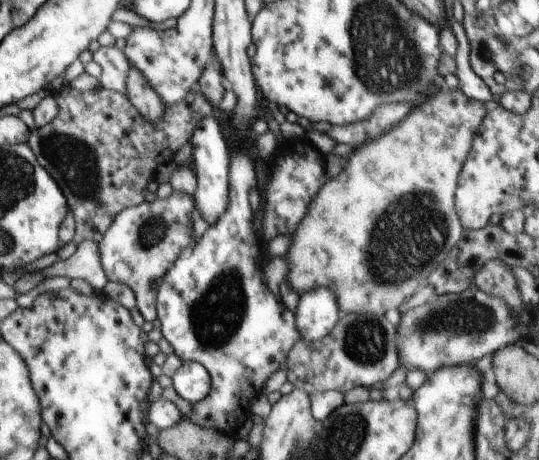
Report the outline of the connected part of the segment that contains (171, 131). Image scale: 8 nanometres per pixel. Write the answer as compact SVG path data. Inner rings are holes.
M70 84L63 89L54 96L59 106L57 115L50 124L34 131L30 130L27 143L32 152L35 152L40 166L54 178L66 197L68 208L75 220L73 241L77 246L85 240L99 243L115 215L125 208L145 201L144 190L146 185L155 179L158 164L172 162L174 154L186 143L191 142L193 131L199 126L199 122L212 117L214 108L204 95L190 89L180 102L164 104L162 120L152 122L146 120L138 109L134 108L130 99L121 92L111 91L102 86L95 91L79 91Z

